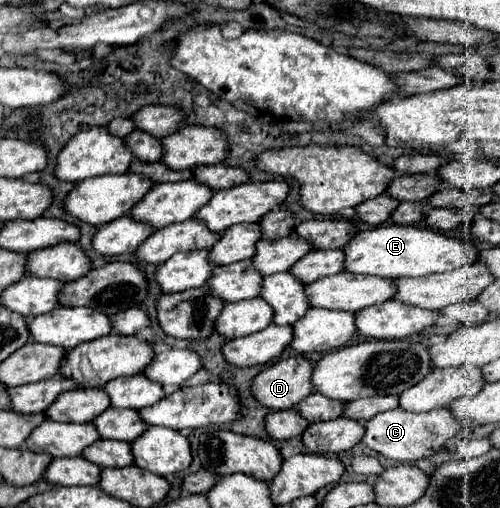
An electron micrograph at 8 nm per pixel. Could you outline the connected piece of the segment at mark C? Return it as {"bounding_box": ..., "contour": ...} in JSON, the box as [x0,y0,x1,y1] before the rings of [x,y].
{"bounding_box":[362,407,464,463],"contour":[[[396,407],[396,409],[384,411],[384,413],[372,417],[370,421],[364,421],[364,427],[366,427],[366,435],[362,441],[370,449],[374,449],[380,455],[394,459],[394,461],[412,463],[416,459],[432,457],[436,451],[444,449],[444,443],[448,439],[452,439],[458,431],[464,429],[464,423],[460,419],[456,419],[448,407],[434,409],[428,413],[412,413],[412,411]]]}

